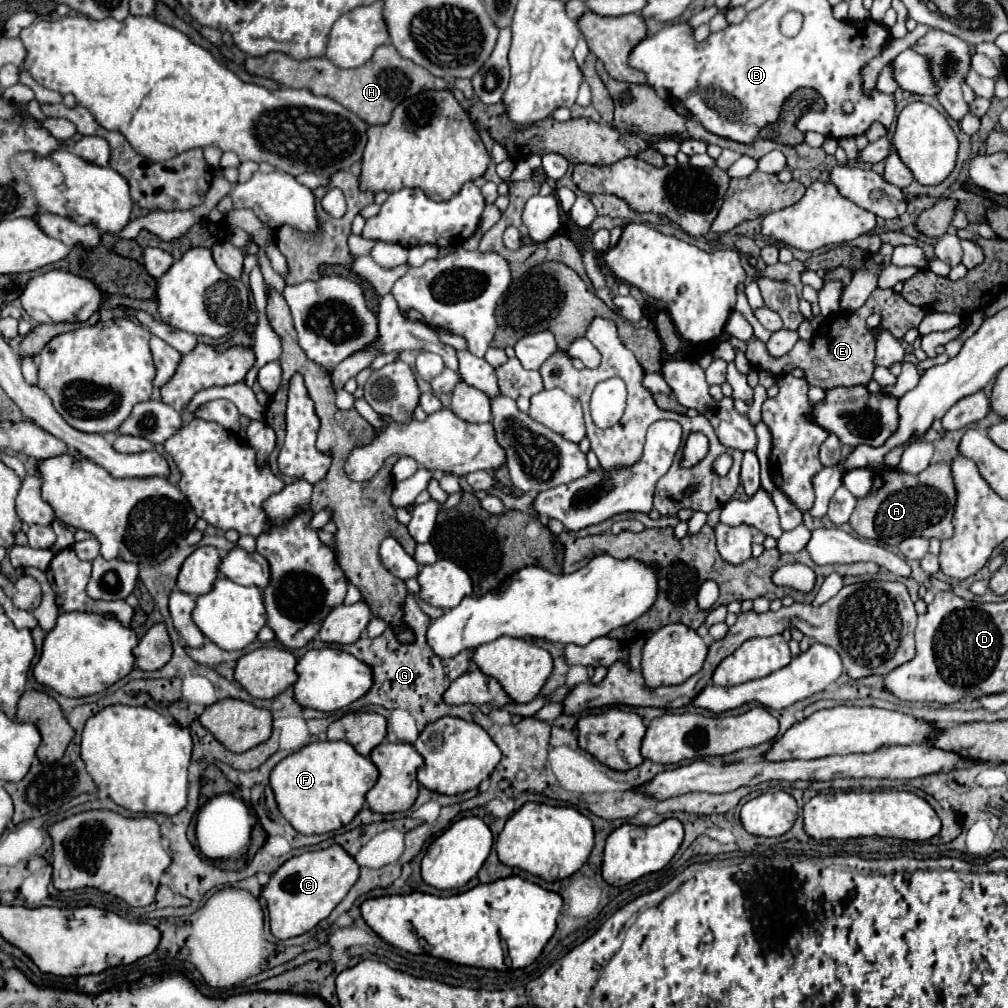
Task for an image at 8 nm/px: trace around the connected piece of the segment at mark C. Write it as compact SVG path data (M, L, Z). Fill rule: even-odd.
M330 845L328 849L302 853L288 859L262 887L262 897L268 903L270 933L276 939L290 939L316 927L344 899L344 895L356 883L358 873L360 867L356 865L354 857L348 855L340 845Z

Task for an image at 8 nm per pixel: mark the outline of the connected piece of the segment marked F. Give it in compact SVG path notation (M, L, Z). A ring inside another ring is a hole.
M346 741L308 743L302 749L298 749L296 753L284 757L284 761L280 761L276 765L276 769L272 769L272 773L270 773L270 785L272 785L280 813L298 833L304 833L304 835L328 833L328 831L336 831L336 829L348 825L354 819L354 815L362 809L364 795L374 787L376 779L378 779L376 765L368 757L362 757Z

